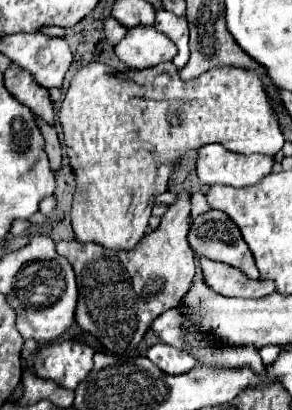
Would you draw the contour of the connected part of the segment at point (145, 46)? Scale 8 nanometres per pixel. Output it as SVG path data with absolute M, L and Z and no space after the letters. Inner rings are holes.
M138 26L128 30L122 42L114 46L116 56L128 68L152 68L162 62L172 62L174 54L178 52L176 46L160 34L154 26Z

